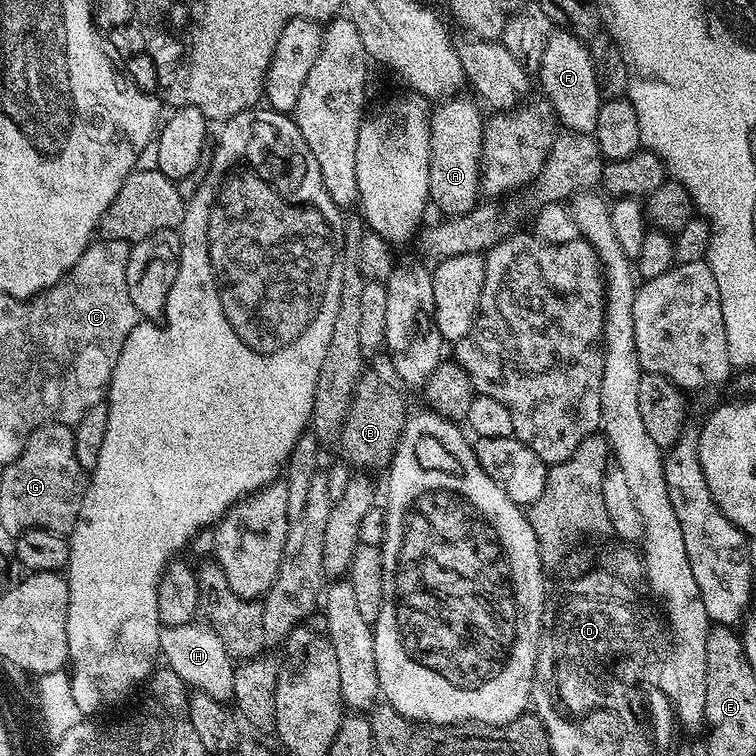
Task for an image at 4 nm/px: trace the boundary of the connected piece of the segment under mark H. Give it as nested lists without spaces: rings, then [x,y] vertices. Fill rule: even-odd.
[[[189,622],[173,628],[161,627],[160,656],[168,659],[165,660],[167,667],[178,673],[184,679],[185,685],[193,686],[220,701],[231,701],[236,691],[234,686],[236,668],[233,657],[228,655],[226,646],[220,641],[218,634],[208,627],[207,623],[196,623]]]

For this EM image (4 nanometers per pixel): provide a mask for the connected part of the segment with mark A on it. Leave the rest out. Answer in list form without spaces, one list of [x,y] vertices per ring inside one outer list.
[[[457,94],[441,99],[431,109],[428,117],[430,122],[428,194],[431,203],[435,207],[437,204],[444,211],[445,217],[466,214],[475,208],[482,196],[482,157],[486,116],[485,113],[480,113],[481,105],[471,95],[468,95],[469,97],[464,95]]]

